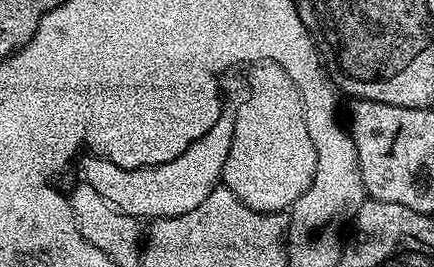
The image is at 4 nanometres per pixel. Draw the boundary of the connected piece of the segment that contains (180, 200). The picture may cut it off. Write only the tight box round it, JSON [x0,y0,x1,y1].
[86,116,234,220]

